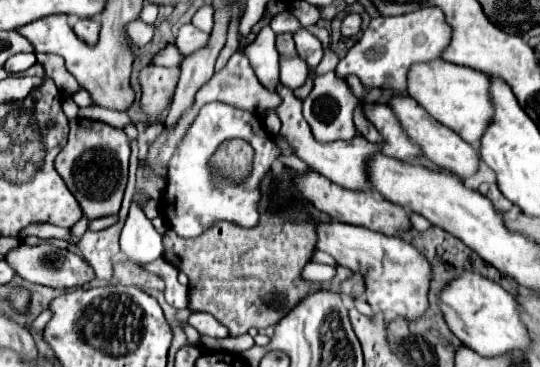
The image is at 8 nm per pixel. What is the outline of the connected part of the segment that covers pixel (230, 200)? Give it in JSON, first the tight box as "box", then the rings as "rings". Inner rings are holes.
{"box":[162,102,280,238],"rings":[[[210,102],[206,104],[194,124],[190,126],[186,138],[180,142],[180,150],[176,150],[174,158],[170,160],[170,184],[166,180],[164,188],[164,200],[166,210],[162,216],[170,224],[172,230],[176,230],[182,238],[194,238],[200,236],[214,220],[228,220],[244,228],[252,228],[258,224],[258,200],[260,200],[260,182],[270,172],[274,160],[280,156],[280,146],[274,142],[274,138],[264,128],[264,122],[250,114],[248,110],[234,108],[224,102]],[[230,138],[242,138],[248,140],[254,146],[254,170],[250,178],[240,186],[230,186],[228,190],[216,190],[210,180],[210,168],[208,158],[216,150],[216,146]]]}

